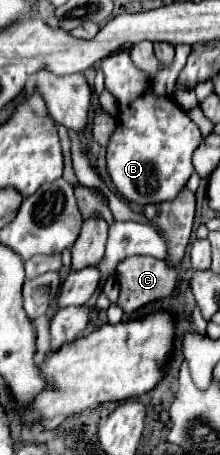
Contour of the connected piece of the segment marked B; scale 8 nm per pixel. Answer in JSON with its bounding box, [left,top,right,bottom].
[101,49,203,205]

